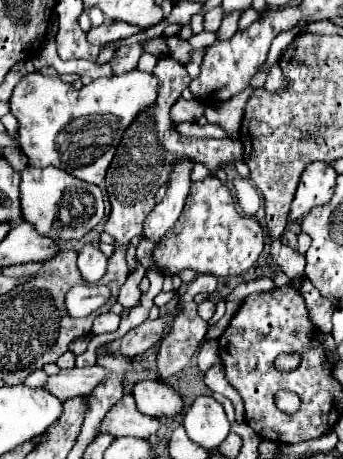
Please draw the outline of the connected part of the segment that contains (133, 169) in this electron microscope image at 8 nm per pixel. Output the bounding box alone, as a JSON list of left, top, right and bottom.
[100,57,242,313]

